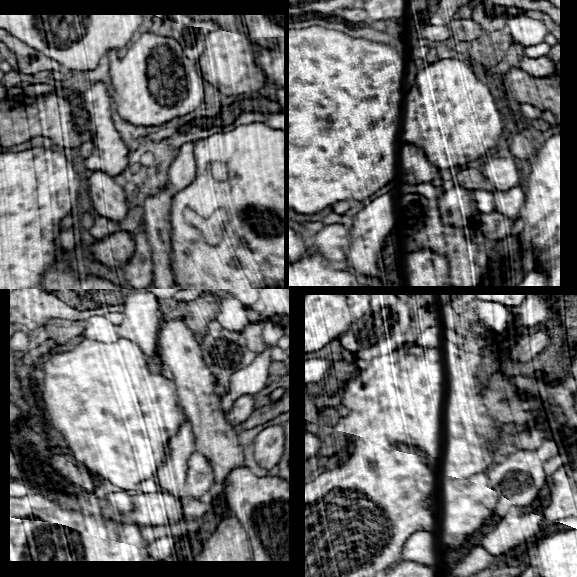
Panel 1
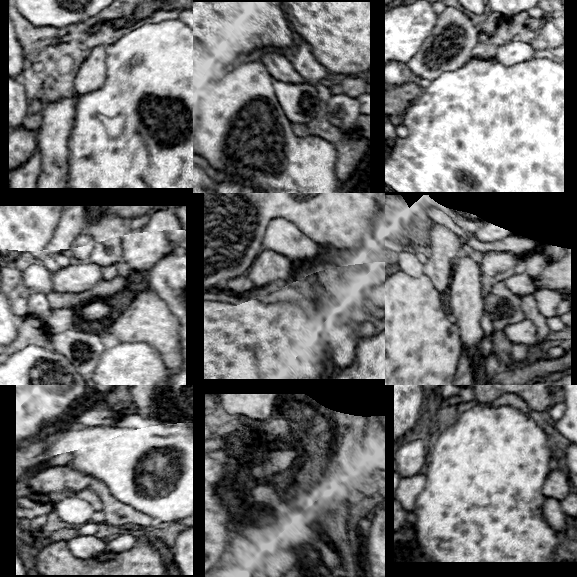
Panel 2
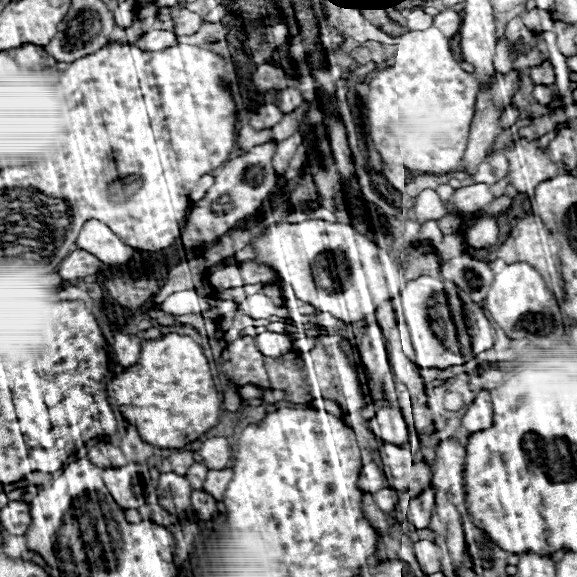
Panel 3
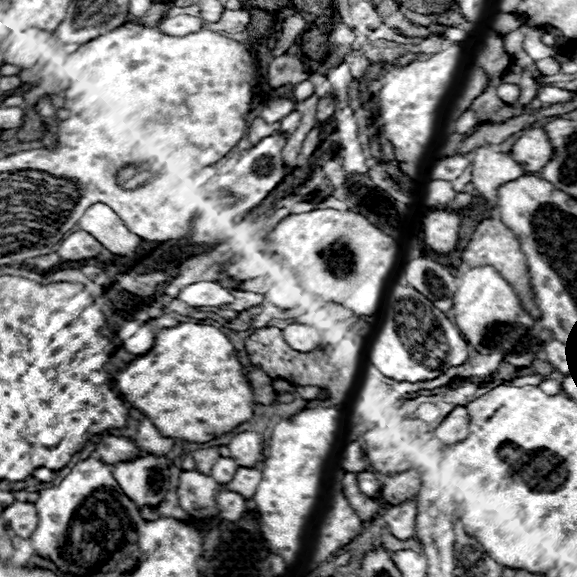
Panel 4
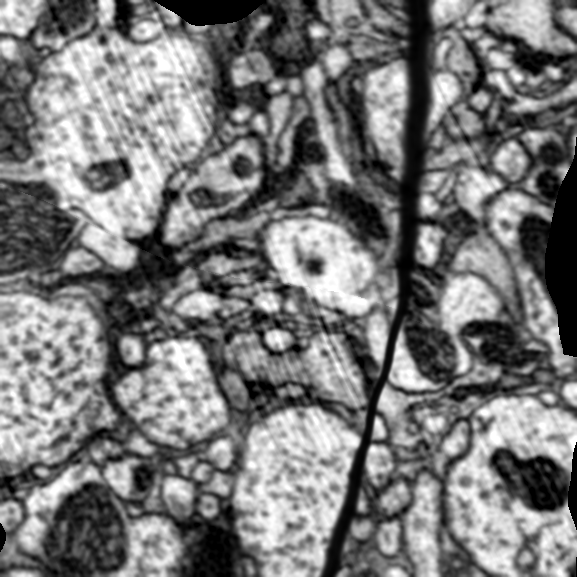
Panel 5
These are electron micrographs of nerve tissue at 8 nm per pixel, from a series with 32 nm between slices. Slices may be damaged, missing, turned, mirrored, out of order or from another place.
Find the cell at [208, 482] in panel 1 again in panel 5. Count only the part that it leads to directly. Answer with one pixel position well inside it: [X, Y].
[429, 182]

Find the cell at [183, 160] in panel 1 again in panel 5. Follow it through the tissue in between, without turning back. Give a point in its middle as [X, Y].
[454, 445]

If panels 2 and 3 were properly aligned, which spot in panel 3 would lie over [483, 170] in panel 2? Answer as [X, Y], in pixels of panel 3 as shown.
[128, 146]

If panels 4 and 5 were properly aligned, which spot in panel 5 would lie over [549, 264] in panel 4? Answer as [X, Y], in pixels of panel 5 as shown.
[533, 271]

